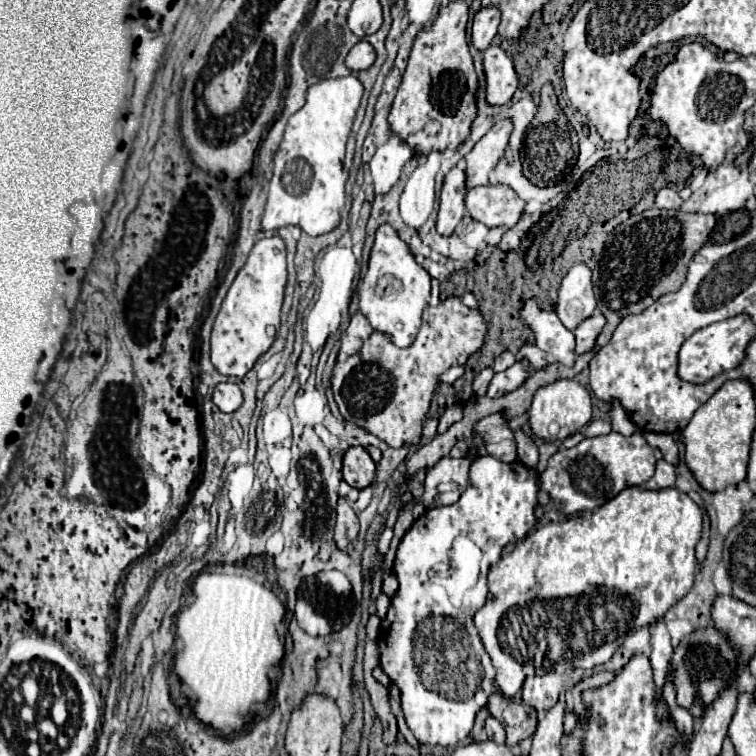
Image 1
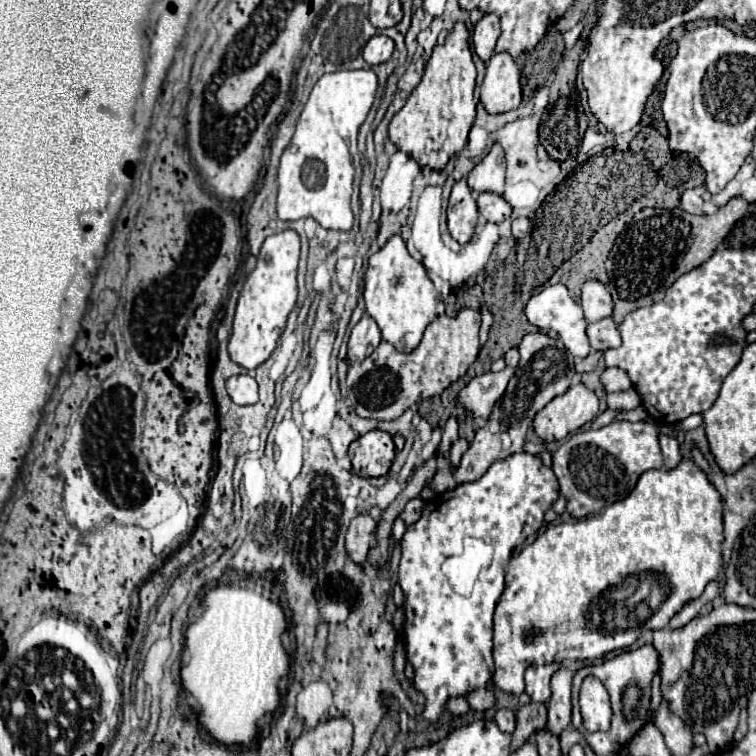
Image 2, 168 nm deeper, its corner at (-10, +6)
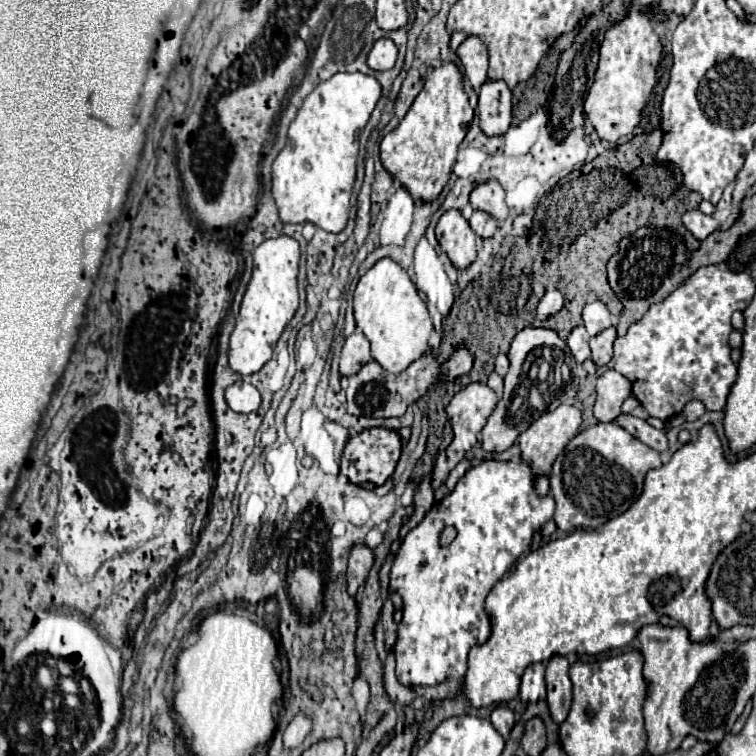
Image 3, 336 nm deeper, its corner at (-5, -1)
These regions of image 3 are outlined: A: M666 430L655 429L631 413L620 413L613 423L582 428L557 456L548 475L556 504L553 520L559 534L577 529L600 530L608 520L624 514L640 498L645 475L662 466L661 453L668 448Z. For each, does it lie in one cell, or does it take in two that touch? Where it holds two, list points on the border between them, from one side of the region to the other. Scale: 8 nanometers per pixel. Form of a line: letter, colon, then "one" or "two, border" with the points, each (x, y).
A: two, border (613, 424), (626, 429), (660, 453)

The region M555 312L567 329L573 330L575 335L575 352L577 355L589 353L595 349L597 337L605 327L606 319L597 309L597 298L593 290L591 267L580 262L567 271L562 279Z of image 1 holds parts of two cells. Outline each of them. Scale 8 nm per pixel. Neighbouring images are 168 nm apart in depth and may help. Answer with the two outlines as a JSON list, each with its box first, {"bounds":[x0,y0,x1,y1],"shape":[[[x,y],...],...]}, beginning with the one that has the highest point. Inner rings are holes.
[{"bounds":[555,262,596,330],"shape":[[[580,262],[572,266],[562,279],[555,312],[564,327],[575,330],[594,314],[596,308],[591,267]]]},{"bounds":[573,308,606,355],"shape":[[[597,308],[594,314],[585,319],[573,330],[575,335],[575,352],[577,355],[589,353],[595,349],[597,337],[605,327],[606,319]]]}]

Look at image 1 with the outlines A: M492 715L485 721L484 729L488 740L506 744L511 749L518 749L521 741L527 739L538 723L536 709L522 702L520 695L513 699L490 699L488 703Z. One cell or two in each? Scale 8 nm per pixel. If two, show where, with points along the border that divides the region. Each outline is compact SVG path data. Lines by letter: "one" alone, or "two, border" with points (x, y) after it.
A: two, border (490, 716), (496, 717), (501, 723), (505, 732), (505, 743)

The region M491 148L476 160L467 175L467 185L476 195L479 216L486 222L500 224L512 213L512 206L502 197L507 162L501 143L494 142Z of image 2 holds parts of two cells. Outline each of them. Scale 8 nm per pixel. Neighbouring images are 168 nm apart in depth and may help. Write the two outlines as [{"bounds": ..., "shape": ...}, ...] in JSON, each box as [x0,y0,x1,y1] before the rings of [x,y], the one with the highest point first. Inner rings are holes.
[{"bounds":[467,142,507,195],"shape":[[[494,142],[491,148],[486,155],[476,160],[474,169],[467,175],[467,185],[474,195],[485,191],[498,193],[498,195],[504,193],[507,167],[504,148],[499,142]]]},{"bounds":[476,191,512,224],"shape":[[[488,191],[476,195],[477,209],[479,216],[483,220],[493,224],[500,224],[511,216],[512,206],[502,196]]]}]

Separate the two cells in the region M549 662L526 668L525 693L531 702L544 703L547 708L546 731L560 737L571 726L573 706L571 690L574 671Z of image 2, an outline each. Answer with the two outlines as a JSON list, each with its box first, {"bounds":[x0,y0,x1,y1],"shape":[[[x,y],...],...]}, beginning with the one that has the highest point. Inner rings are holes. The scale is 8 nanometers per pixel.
[{"bounds":[525,662,560,703],"shape":[[[549,662],[533,664],[526,668],[525,693],[531,702],[547,703],[551,696],[551,680],[560,669],[560,665]]]},{"bounds":[545,667,574,737],"shape":[[[560,667],[557,674],[551,680],[551,696],[545,703],[547,708],[546,731],[551,735],[560,737],[562,731],[571,726],[571,715],[573,706],[571,701],[571,690],[573,685],[574,671]]]}]

